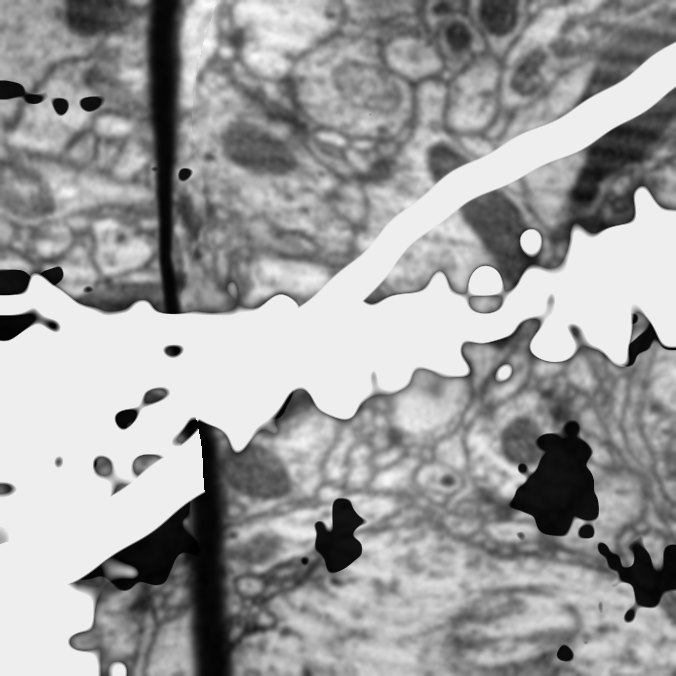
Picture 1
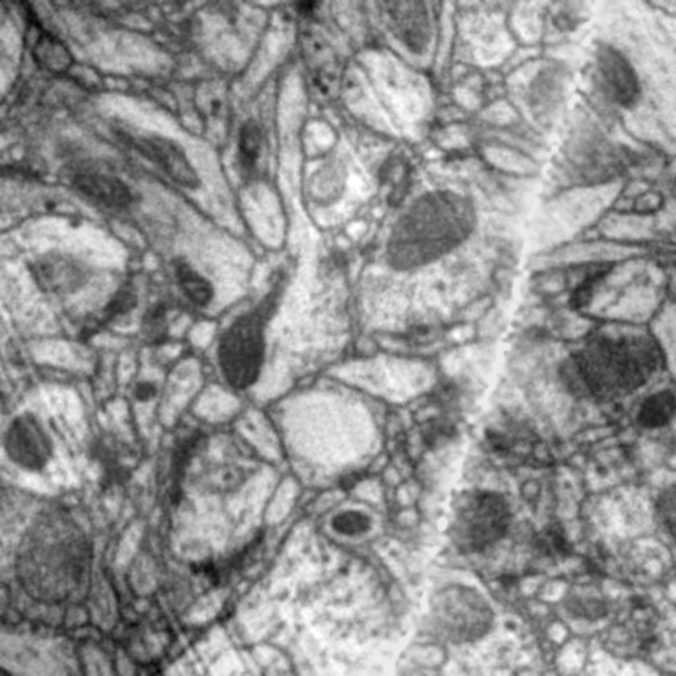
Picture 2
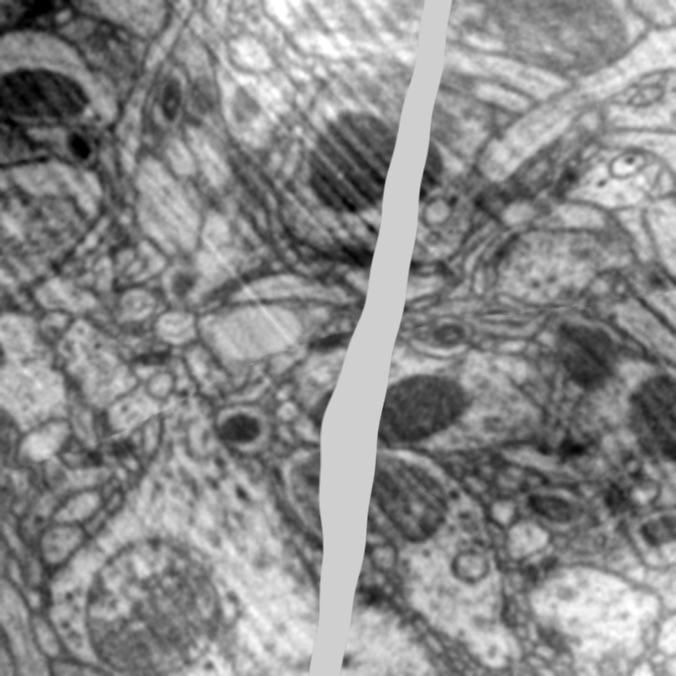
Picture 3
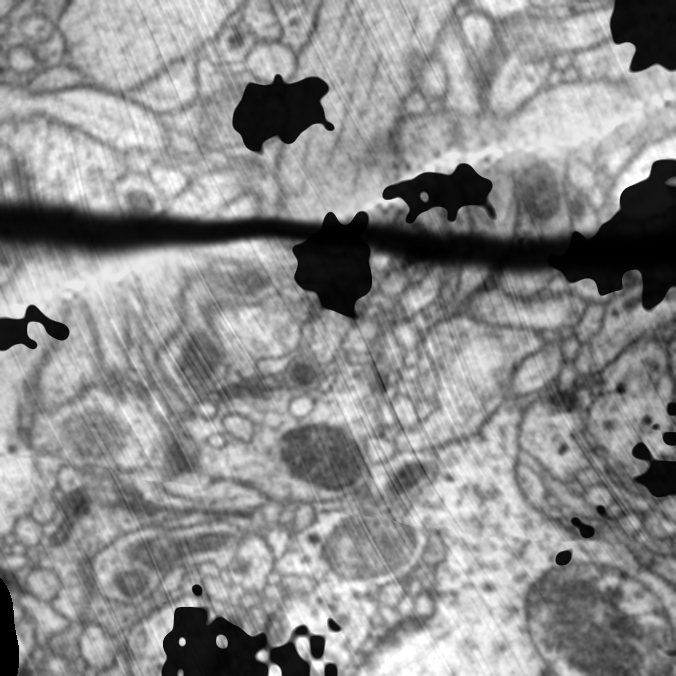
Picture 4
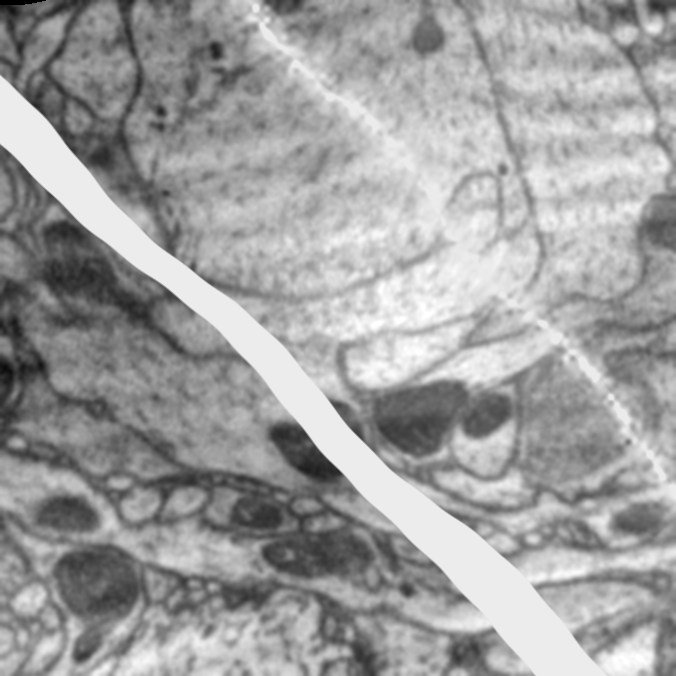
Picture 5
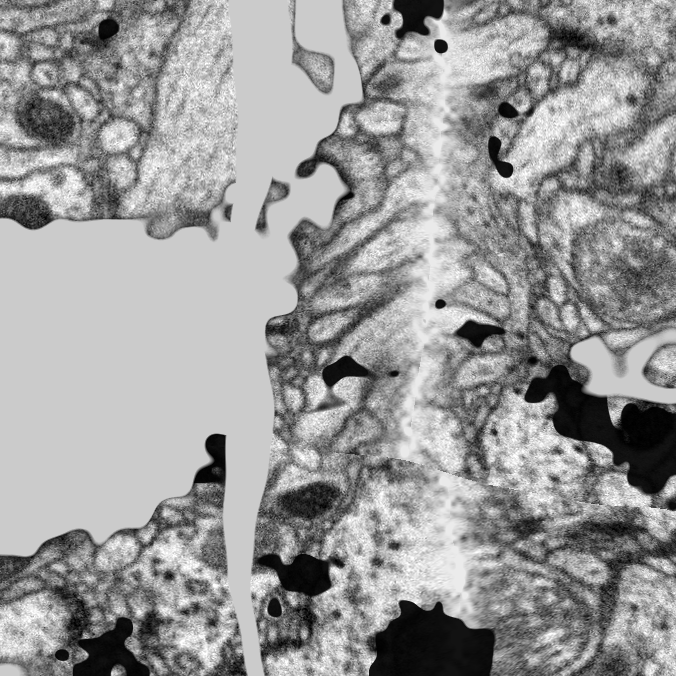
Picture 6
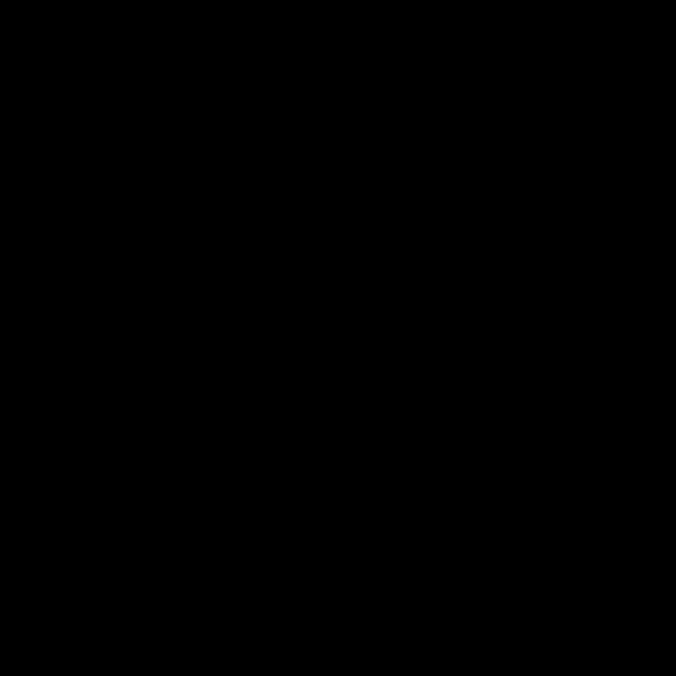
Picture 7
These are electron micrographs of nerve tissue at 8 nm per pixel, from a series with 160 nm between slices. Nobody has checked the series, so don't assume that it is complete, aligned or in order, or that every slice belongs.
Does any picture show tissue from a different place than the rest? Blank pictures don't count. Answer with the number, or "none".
5

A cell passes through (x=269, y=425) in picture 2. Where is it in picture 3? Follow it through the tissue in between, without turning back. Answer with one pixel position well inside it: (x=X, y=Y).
(x=209, y=592)

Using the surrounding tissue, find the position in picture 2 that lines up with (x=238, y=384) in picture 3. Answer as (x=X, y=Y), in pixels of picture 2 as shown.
(x=363, y=481)

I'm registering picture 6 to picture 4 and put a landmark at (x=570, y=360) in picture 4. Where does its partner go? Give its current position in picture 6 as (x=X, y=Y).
(x=470, y=363)

